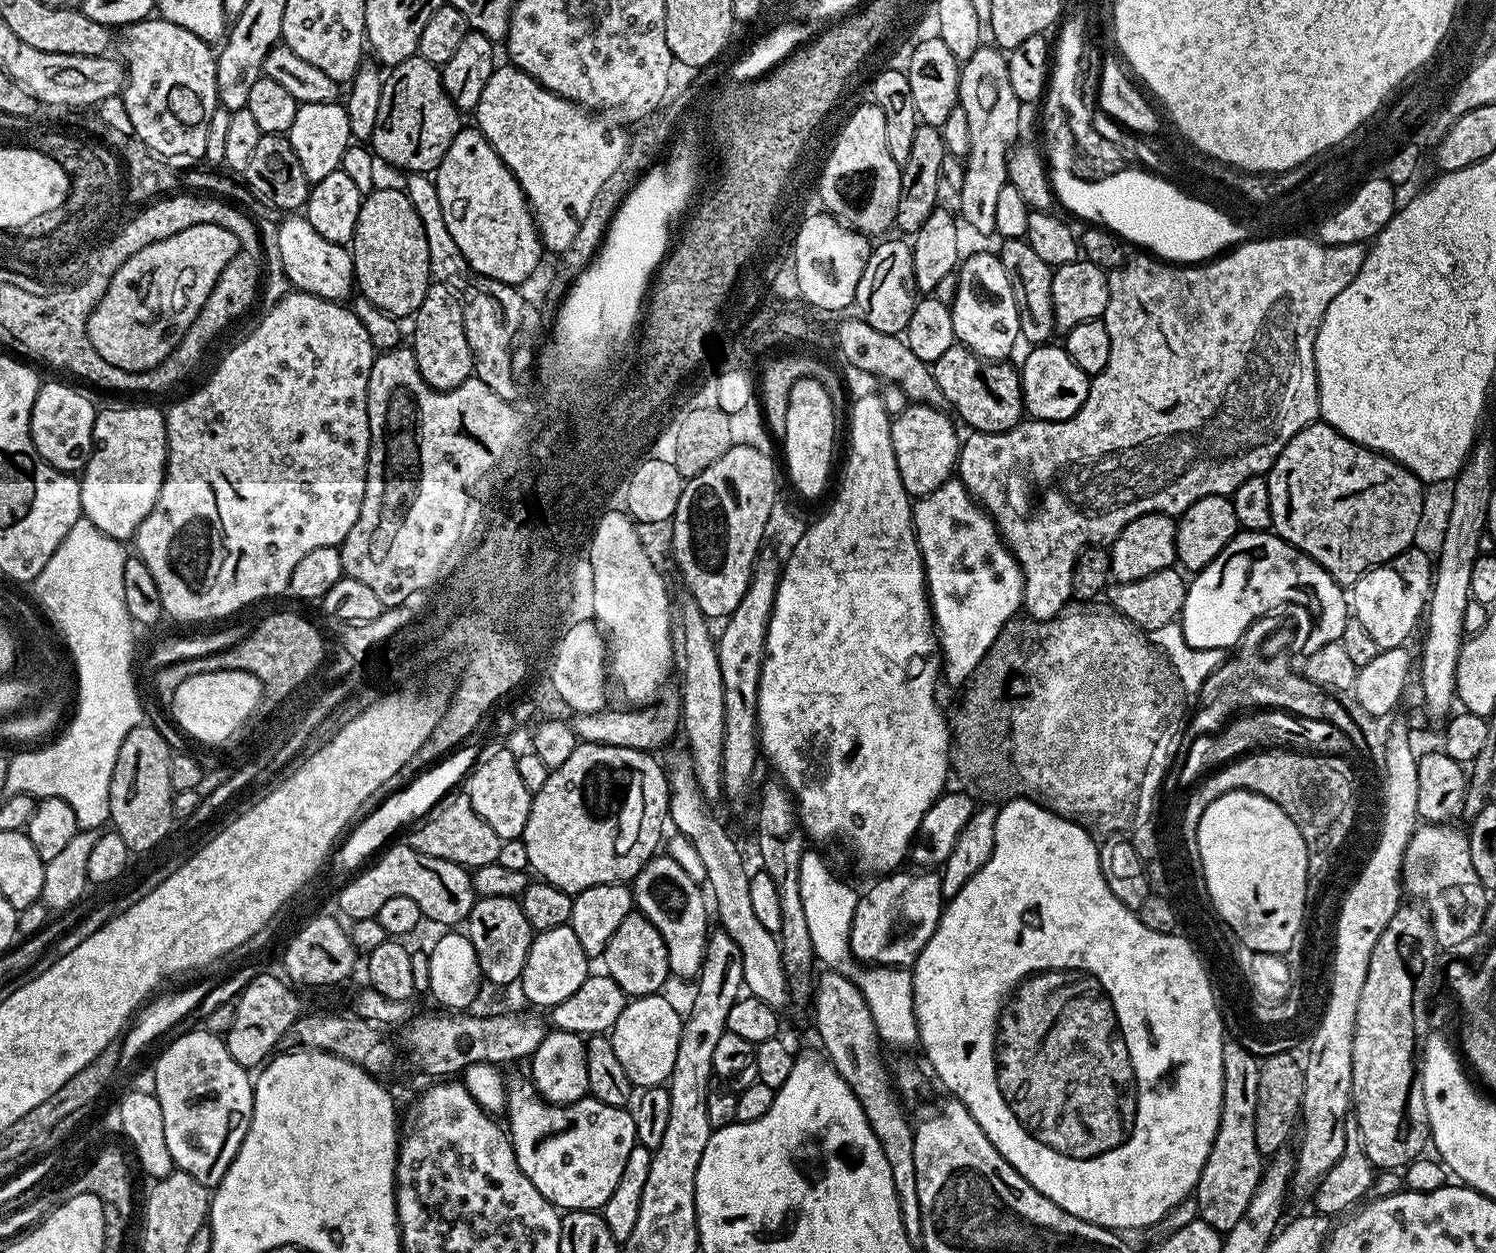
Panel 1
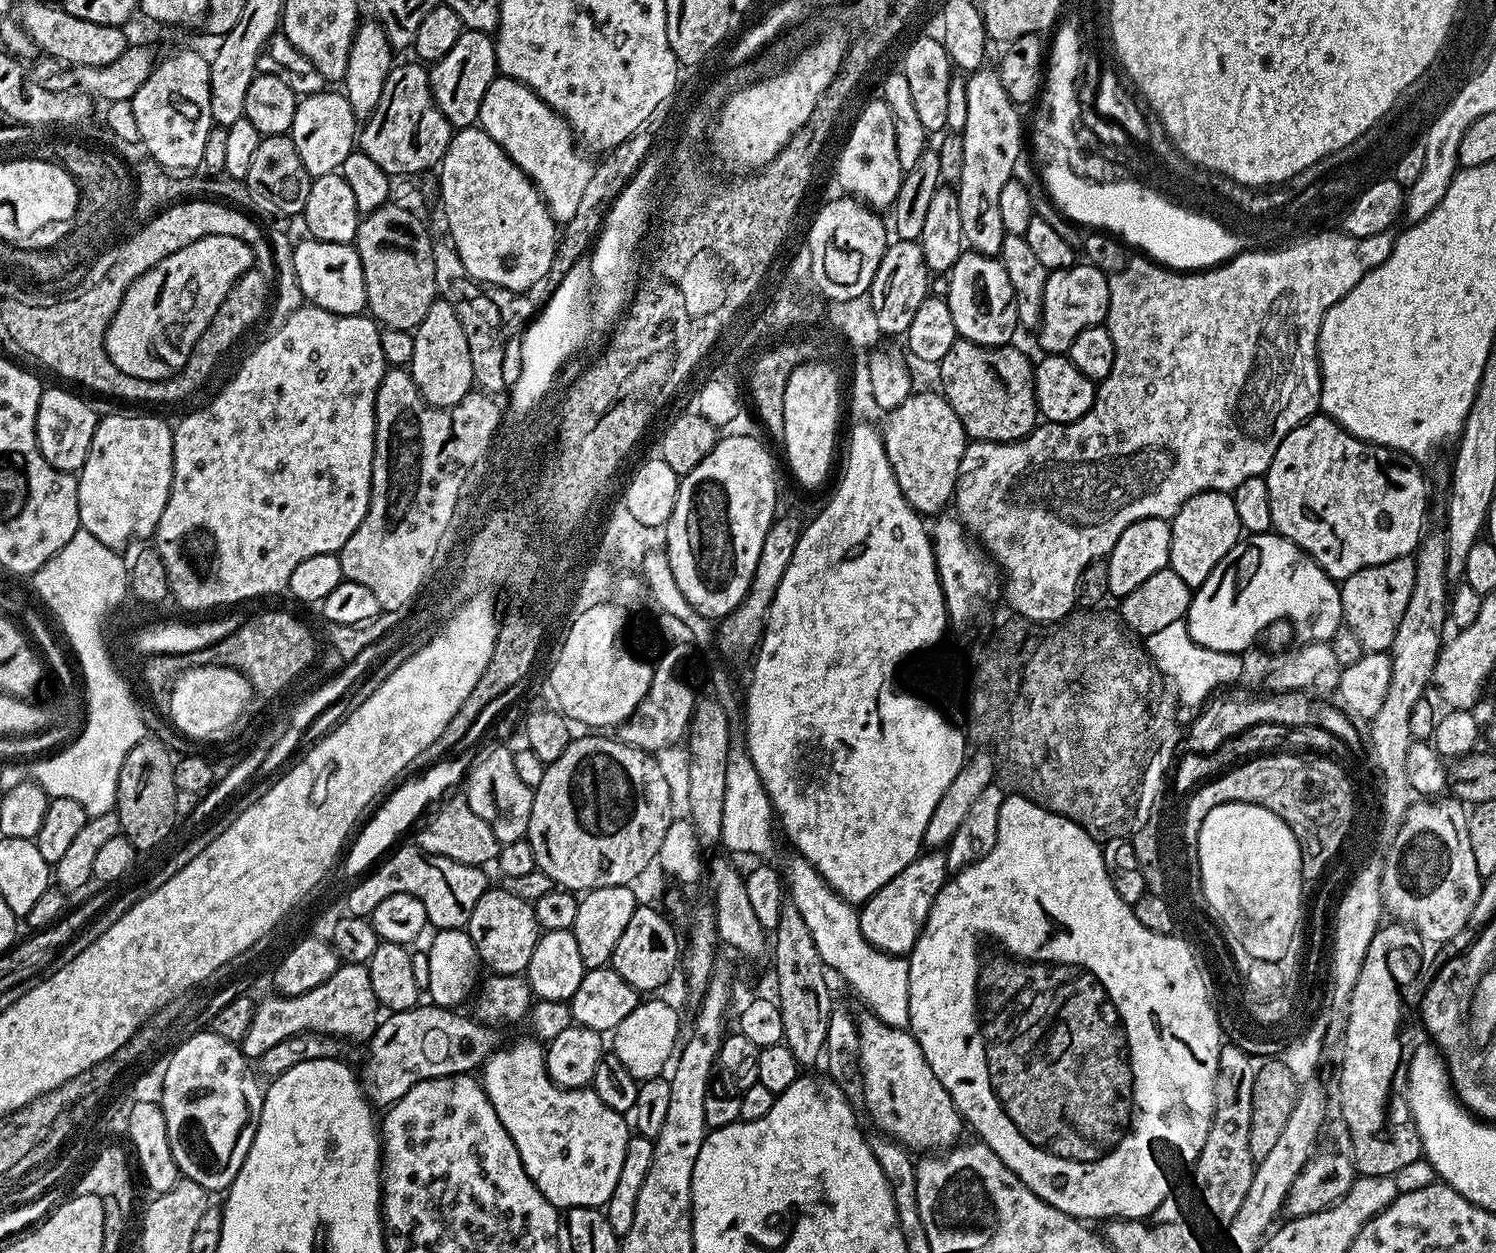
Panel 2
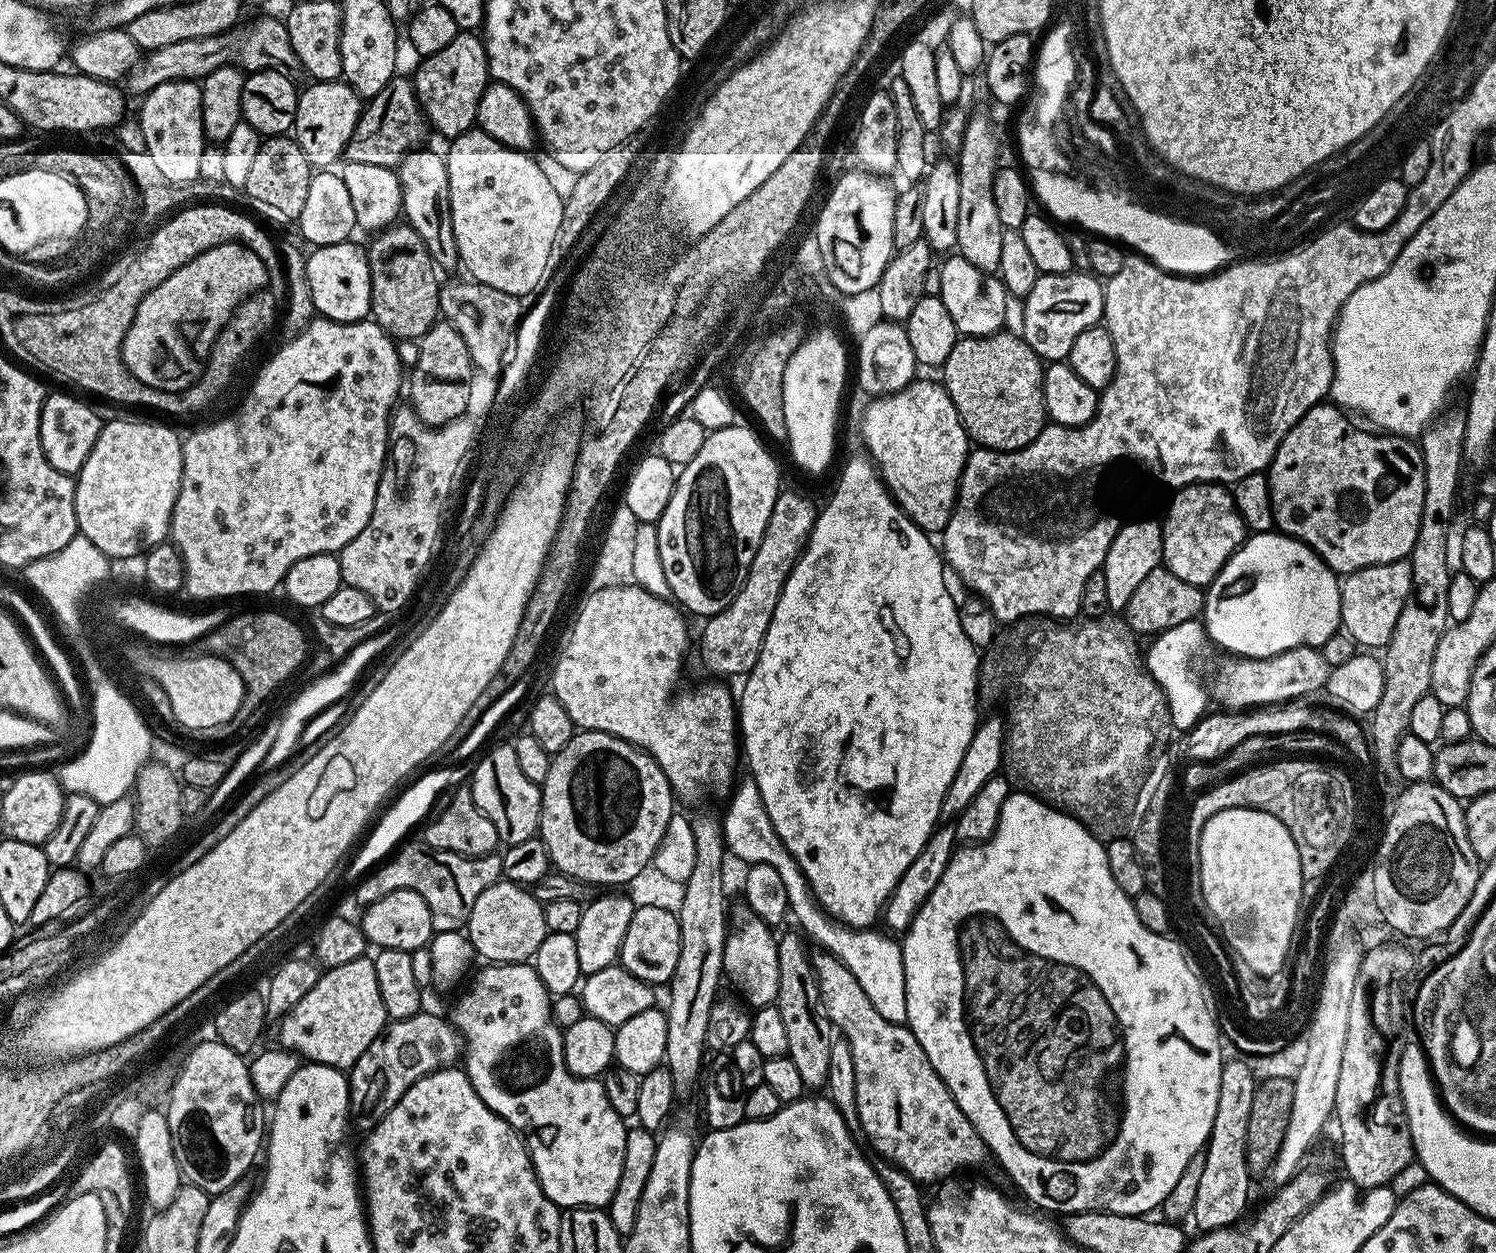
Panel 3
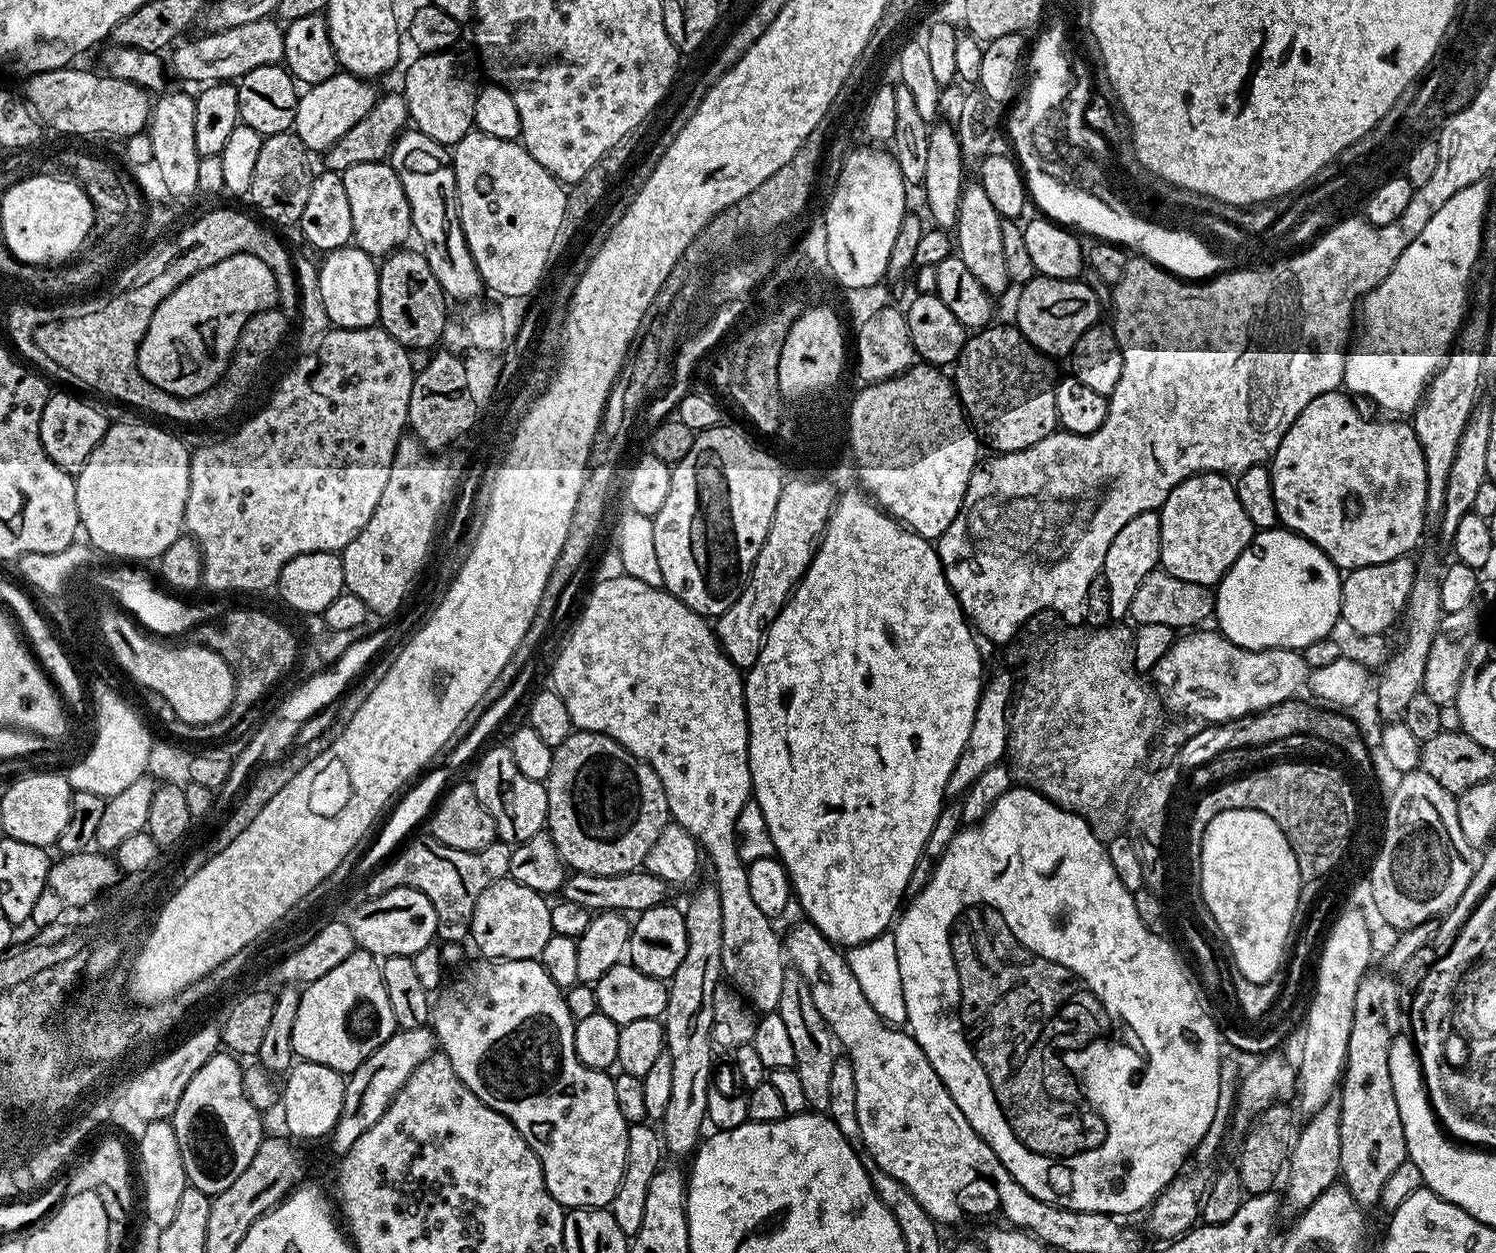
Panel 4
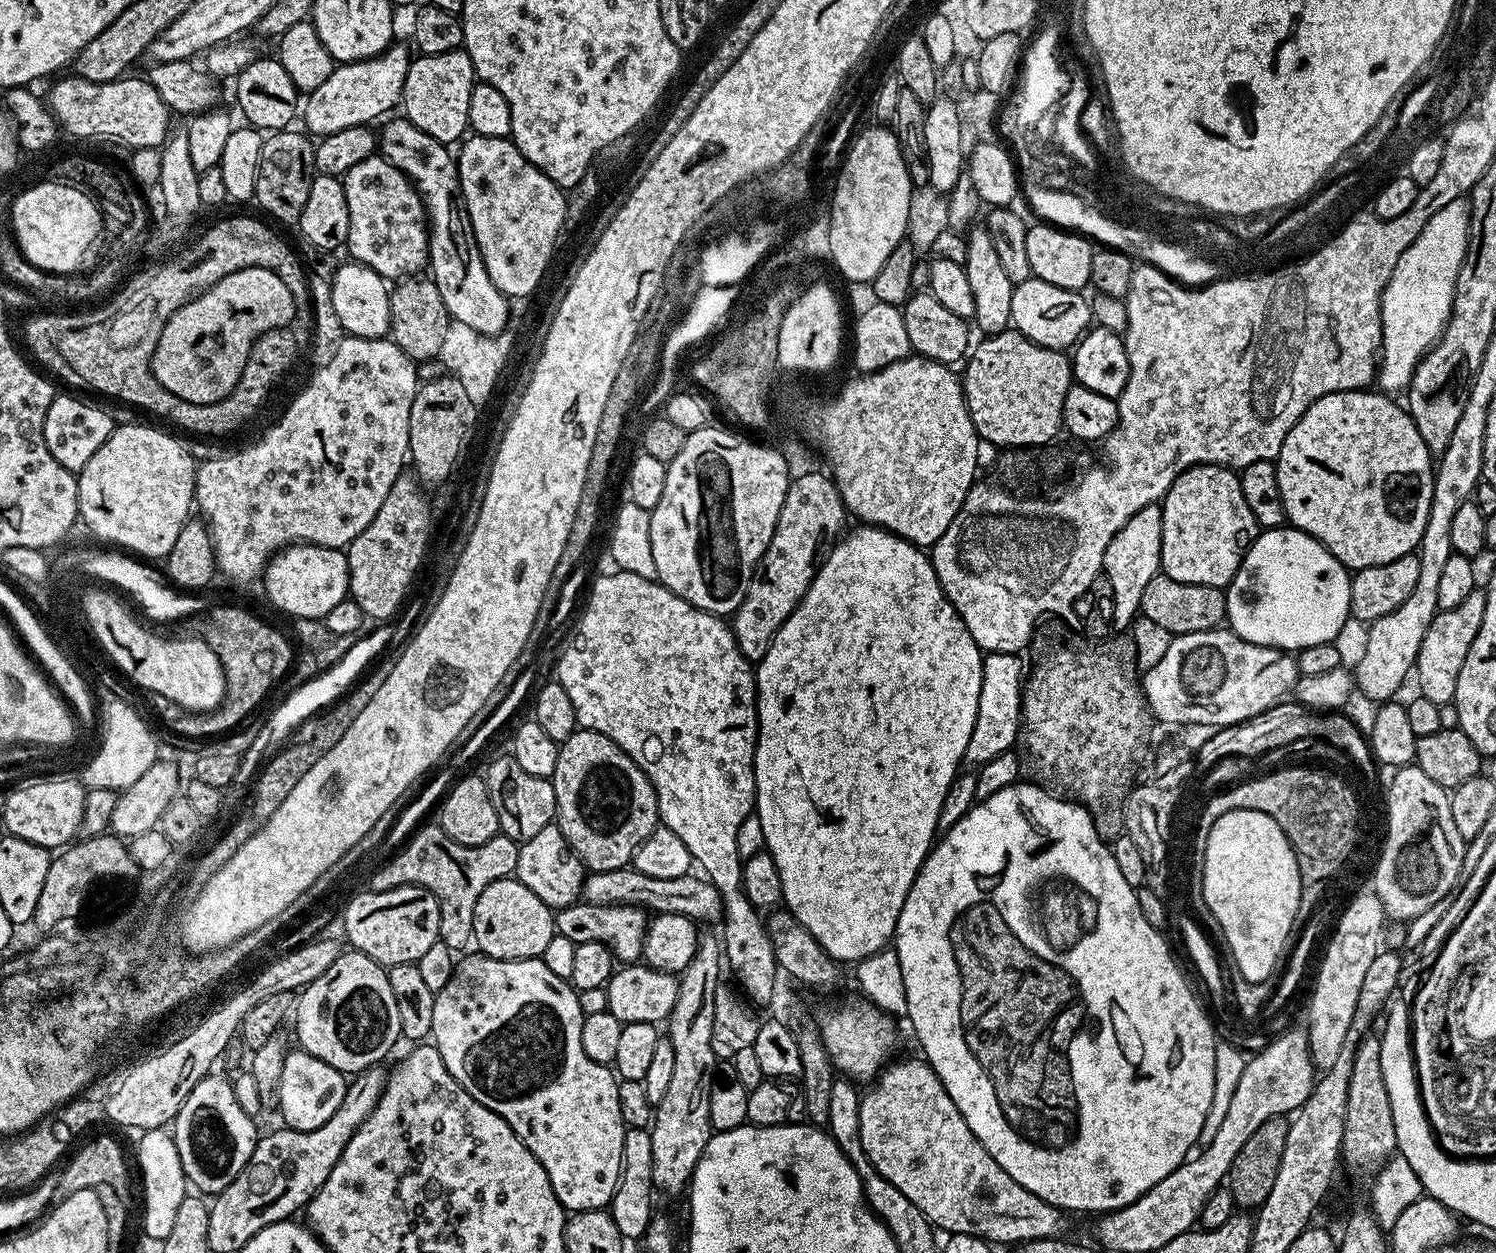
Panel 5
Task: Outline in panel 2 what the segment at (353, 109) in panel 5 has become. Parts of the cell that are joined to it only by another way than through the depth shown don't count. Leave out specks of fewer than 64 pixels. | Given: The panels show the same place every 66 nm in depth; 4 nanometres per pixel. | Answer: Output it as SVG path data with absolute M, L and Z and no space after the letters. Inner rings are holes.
M339 91L315 92L297 103L290 135L308 173L313 178L325 176L343 169L346 158L354 151L358 140L358 118L350 102Z

